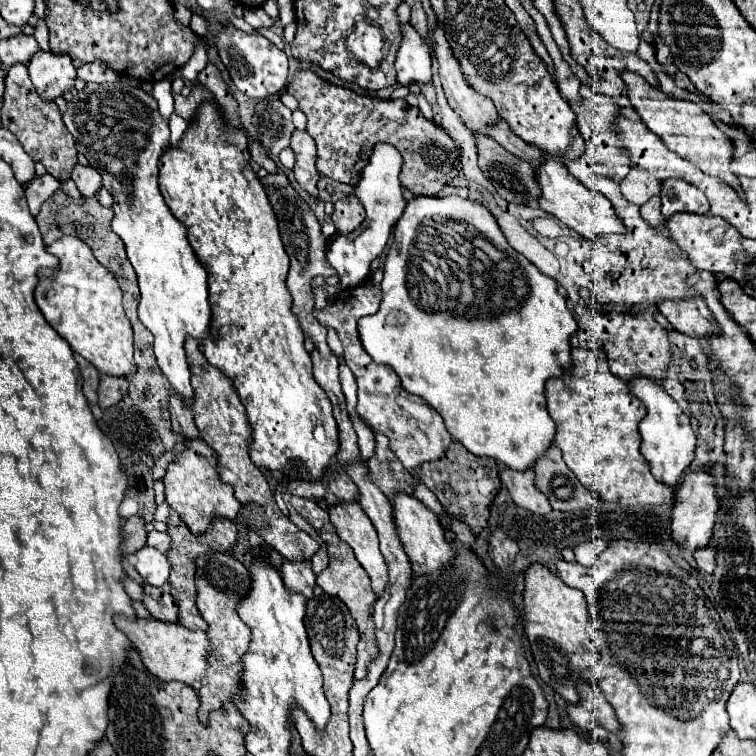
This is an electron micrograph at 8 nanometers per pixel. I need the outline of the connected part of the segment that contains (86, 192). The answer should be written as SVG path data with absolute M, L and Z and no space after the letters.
M81 164L75 166L75 170L73 170L73 174L71 174L71 180L77 184L79 192L81 192L83 196L87 196L87 198L97 196L97 192L99 192L101 186L103 186L103 182L101 182L101 178L99 178L99 172L97 172L95 168L91 168L91 166L81 166Z

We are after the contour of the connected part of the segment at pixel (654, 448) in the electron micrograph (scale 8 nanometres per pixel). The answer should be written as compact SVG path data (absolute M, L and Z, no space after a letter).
M639 376L635 380L631 378L629 388L631 388L631 392L635 392L635 398L639 398L647 408L645 418L639 422L639 432L643 438L641 452L647 458L647 462L651 464L653 476L657 480L673 486L679 480L679 476L683 474L683 470L691 464L693 450L695 450L695 434L691 430L689 416L665 392L665 388L659 382L651 382L651 378L643 378L643 376Z

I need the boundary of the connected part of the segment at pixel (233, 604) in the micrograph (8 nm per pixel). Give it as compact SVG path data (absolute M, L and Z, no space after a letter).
M211 554L197 558L197 574L195 574L195 586L197 586L197 608L207 620L207 636L211 638L211 656L209 656L209 670L201 684L201 708L199 708L199 720L203 726L209 722L209 714L213 710L221 710L223 702L233 702L233 696L241 692L243 688L243 666L241 658L251 642L251 630L245 626L245 622L237 614L237 602L245 598L251 590L251 574L243 566L243 562L235 560L231 554Z

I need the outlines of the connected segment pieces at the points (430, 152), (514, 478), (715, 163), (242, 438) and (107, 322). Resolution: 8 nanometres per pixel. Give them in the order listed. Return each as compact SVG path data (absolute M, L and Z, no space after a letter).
M299 70L287 86L287 92L297 98L299 108L307 116L307 132L317 144L317 170L331 180L355 186L375 142L393 144L403 154L399 180L413 194L435 196L457 176L457 144L443 128L425 120L419 108L409 106L407 100L357 96L347 88L337 88L325 82L311 70Z
M505 468L501 472L501 482L509 490L509 494L511 494L511 498L515 500L517 506L521 506L525 510L531 510L535 514L549 514L553 508L551 508L547 496L541 494L533 486L533 478L535 478L533 470L515 472L515 470Z
M623 72L623 80L629 88L629 100L635 108L635 112L641 116L641 120L645 122L645 126L655 132L669 150L673 150L675 154L679 154L681 158L689 160L691 164L699 166L699 170L703 170L709 176L715 176L723 182L727 182L733 190L737 190L737 194L743 198L743 188L741 182L737 178L737 174L731 172L731 160L733 160L733 152L735 146L733 142L715 126L715 122L711 120L709 114L705 114L699 104L695 102L687 102L687 100L675 100L669 98L665 94L661 94L657 88L653 88L651 84L647 84L641 76L633 74L633 72Z
M187 338L187 362L191 370L191 384L195 390L195 402L193 402L193 418L201 432L201 438L219 454L219 476L223 482L231 484L235 488L235 498L241 502L241 520L243 524L261 536L271 548L275 548L279 554L283 554L291 562L305 562L311 560L313 554L319 552L319 542L313 540L307 532L299 530L289 516L285 516L275 496L263 476L263 472L251 462L249 446L251 446L251 426L247 422L247 414L243 410L243 404L227 376L223 376L217 368L213 368L207 358L203 356L199 342L193 338Z
M63 236L47 246L59 258L59 274L41 278L35 290L35 302L45 320L69 342L73 352L89 360L101 374L127 376L137 372L133 360L133 330L121 306L121 290L113 274L97 262L91 248L75 238Z

